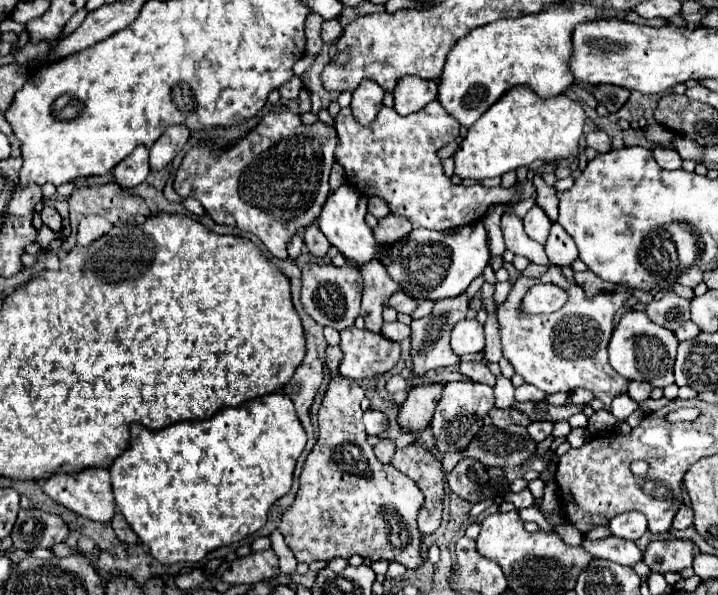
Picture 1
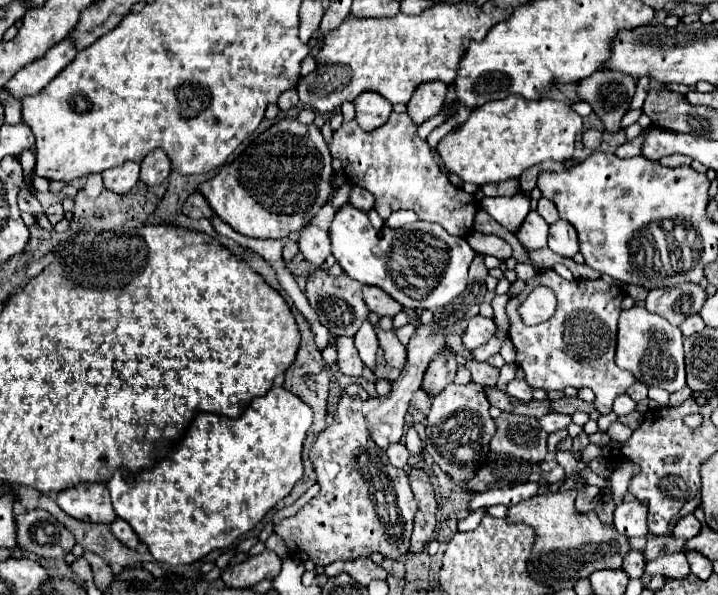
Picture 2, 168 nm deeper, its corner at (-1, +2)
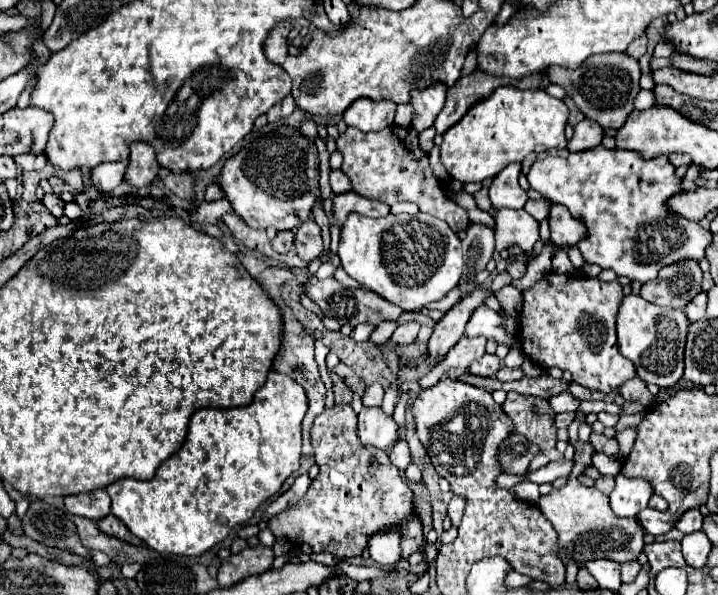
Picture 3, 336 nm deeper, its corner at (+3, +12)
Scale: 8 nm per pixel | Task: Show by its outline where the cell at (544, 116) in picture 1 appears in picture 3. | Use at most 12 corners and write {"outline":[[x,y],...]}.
{"outline":[[501,86],[443,134],[459,182],[565,148],[569,110]]}

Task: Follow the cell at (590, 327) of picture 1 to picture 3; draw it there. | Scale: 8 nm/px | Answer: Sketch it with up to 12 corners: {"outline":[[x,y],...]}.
{"outline":[[547,274],[523,292],[519,340],[541,368],[613,392],[619,282]]}

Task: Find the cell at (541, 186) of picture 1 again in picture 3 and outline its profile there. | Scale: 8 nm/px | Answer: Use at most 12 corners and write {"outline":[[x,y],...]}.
{"outline":[[527,200],[527,210],[537,222],[549,214],[545,200]]}

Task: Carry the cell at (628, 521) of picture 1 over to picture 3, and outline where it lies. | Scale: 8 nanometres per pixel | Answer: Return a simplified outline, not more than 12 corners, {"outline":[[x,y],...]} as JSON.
{"outline":[[615,476],[611,508],[635,518],[649,504],[653,486],[641,478]]}

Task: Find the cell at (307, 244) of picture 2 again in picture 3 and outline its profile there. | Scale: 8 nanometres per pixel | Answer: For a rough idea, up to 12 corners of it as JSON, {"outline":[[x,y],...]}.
{"outline":[[307,220],[295,232],[297,256],[313,262],[323,252],[321,228]]}

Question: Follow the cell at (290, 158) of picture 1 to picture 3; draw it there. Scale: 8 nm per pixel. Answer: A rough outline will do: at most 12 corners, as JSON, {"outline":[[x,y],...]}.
{"outline":[[279,126],[219,184],[251,228],[295,230],[319,196],[315,144]]}

